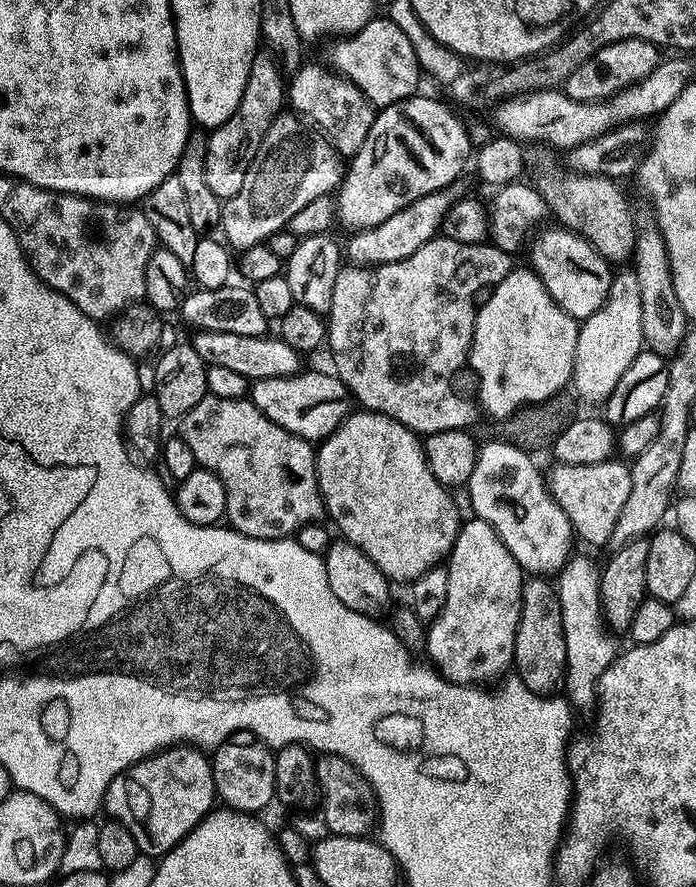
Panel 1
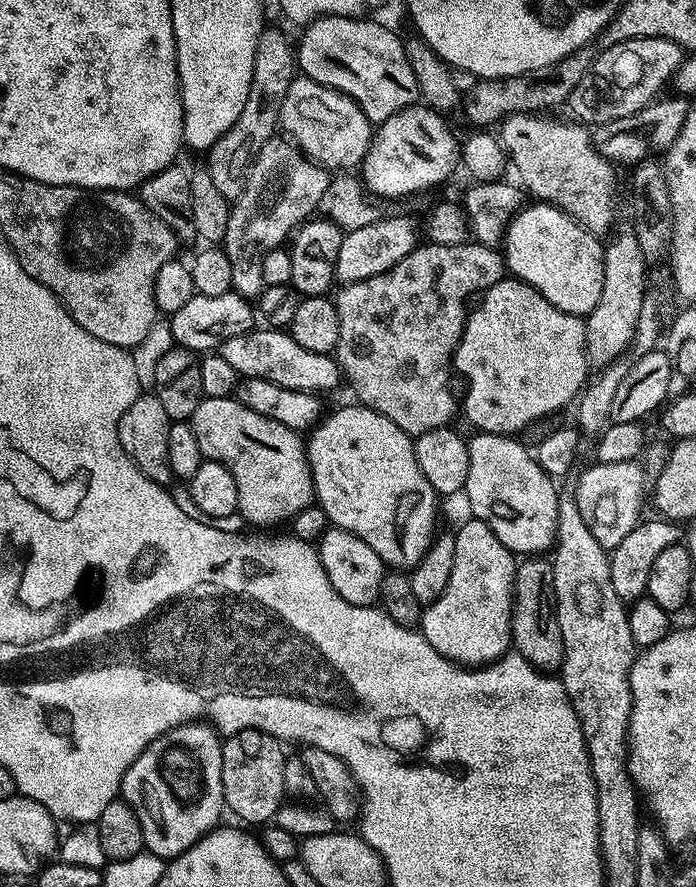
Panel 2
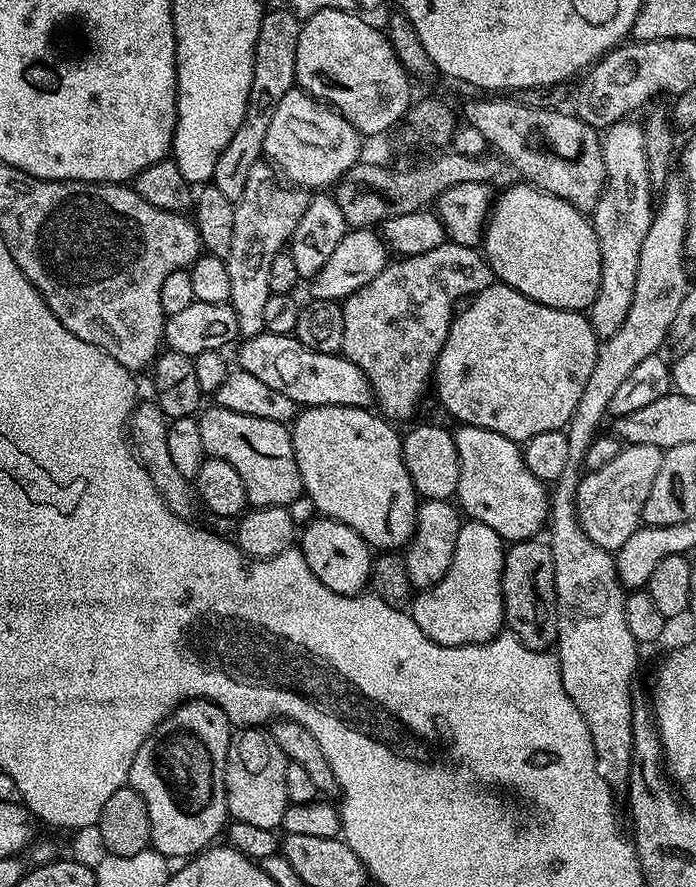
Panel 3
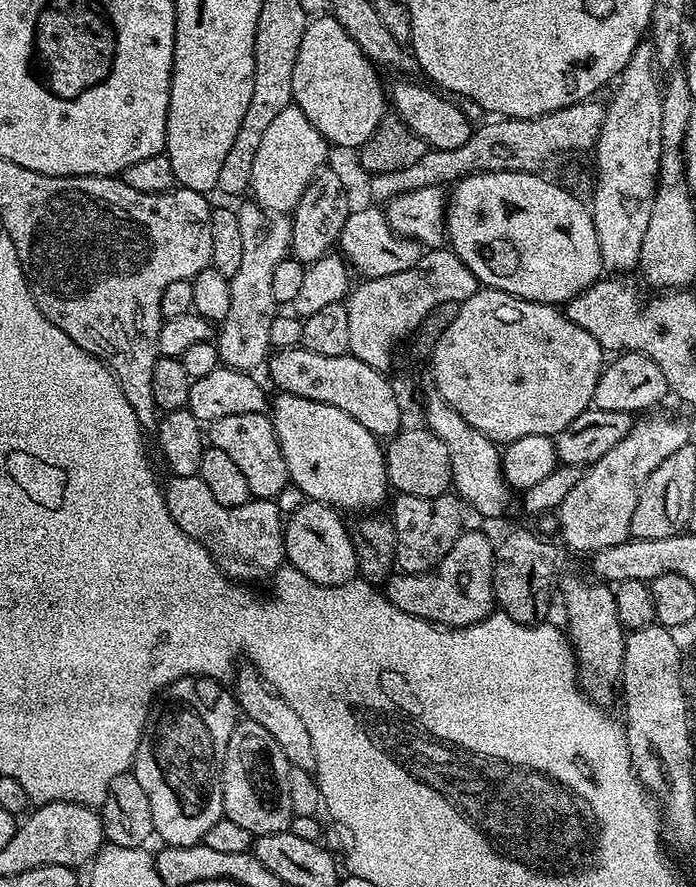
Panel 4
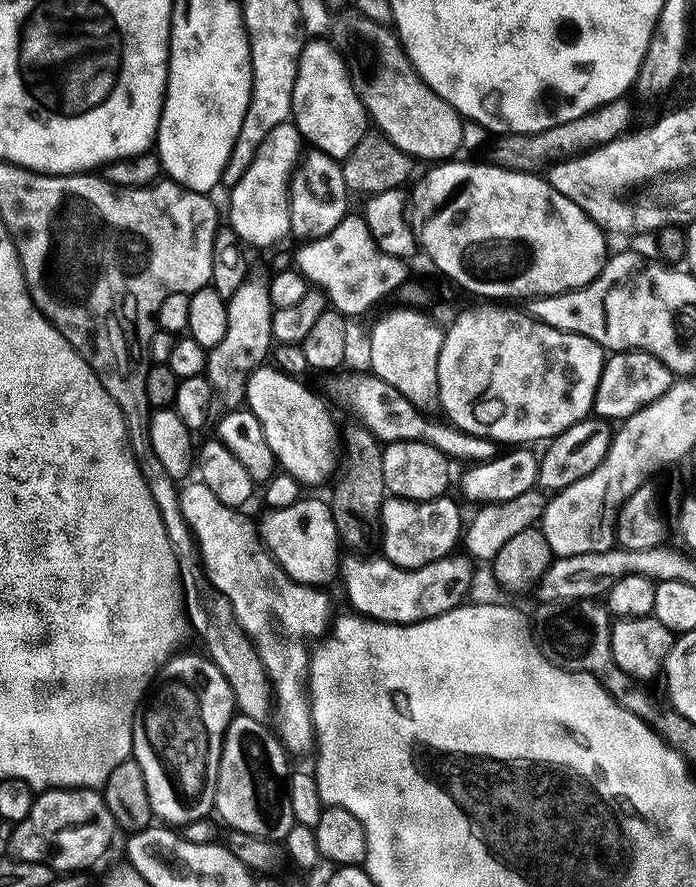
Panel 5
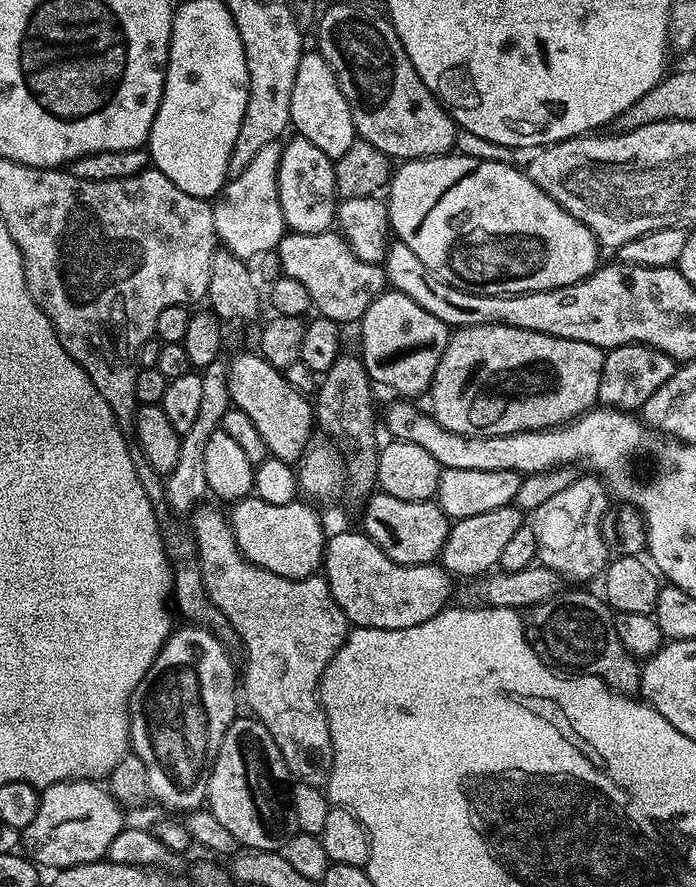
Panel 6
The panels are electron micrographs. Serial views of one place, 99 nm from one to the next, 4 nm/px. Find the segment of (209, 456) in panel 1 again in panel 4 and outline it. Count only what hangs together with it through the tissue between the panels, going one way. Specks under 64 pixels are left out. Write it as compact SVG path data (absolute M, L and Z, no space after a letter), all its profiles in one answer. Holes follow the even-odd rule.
M264 412L254 414L230 414L230 418L218 418L206 428L206 440L211 447L222 450L242 470L257 500L271 500L288 487L290 477L286 458L280 449L271 419Z

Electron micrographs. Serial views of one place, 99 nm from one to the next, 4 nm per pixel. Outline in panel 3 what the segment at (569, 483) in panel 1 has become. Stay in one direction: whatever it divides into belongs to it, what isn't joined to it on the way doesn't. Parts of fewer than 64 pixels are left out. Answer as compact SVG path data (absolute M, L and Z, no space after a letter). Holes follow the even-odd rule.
M630 444L621 447L614 462L606 462L602 470L588 472L578 486L576 495L576 513L582 530L595 544L609 550L615 550L641 527L646 497L650 495L650 486L654 486L654 477L658 475L658 466L662 466L664 452L652 444Z

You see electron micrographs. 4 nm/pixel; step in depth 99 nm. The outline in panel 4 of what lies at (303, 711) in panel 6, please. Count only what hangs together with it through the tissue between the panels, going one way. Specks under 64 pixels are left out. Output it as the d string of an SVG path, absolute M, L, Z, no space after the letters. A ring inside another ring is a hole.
M199 474L194 476L169 475L167 479L168 485L165 483L162 491L164 505L170 510L170 518L186 535L194 538L212 553L212 559L219 564L220 571L225 576L236 582L248 582L244 580L252 580L255 576L268 578L285 563L284 526L286 520L279 506L276 505L275 499L257 500L253 498L242 506L227 508L226 506L218 506L218 502L214 502L214 494L204 491L204 483Z

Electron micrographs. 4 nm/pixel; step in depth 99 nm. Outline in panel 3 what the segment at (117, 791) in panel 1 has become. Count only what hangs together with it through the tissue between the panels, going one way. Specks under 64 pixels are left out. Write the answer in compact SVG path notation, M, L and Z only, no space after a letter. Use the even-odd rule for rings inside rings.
M189 698L173 708L142 742L128 770L128 784L146 806L151 847L162 855L191 858L225 831L230 817L224 771L233 731L228 715L213 700Z

